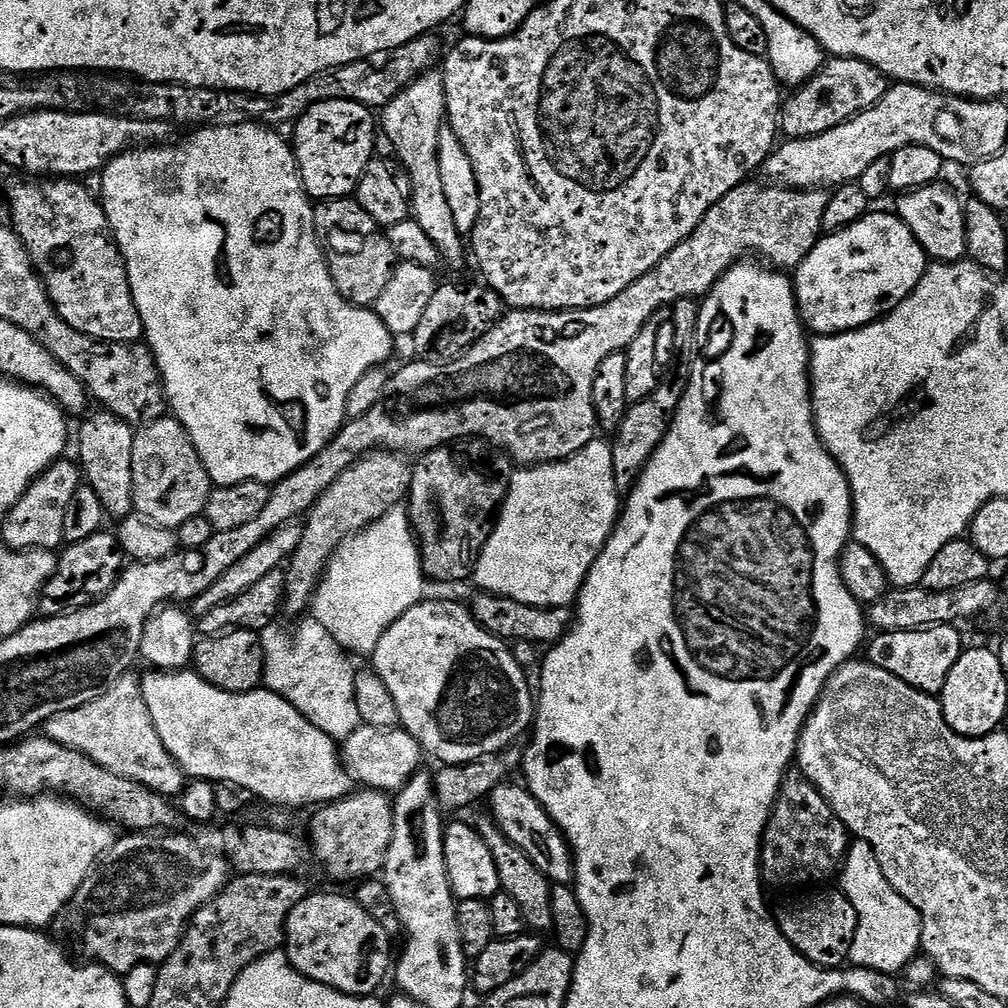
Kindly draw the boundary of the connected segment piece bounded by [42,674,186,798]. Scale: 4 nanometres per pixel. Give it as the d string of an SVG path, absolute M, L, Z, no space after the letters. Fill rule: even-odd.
M135 675L119 676L106 694L94 702L50 718L43 724L42 732L49 740L86 754L86 758L110 770L110 774L138 782L160 796L176 798L184 791L186 773L170 750L162 746L162 738L158 738L158 730L154 730L154 722L150 722L150 710L146 710L140 681Z

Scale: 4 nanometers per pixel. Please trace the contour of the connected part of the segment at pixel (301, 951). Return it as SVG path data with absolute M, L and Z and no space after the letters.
M310 894L298 906L294 906L286 921L283 947L288 953L288 960L306 978L324 984L348 996L370 996L379 993L380 983L389 979L390 969L394 964L390 933L382 930L362 906L356 904L351 895L348 896L316 896Z

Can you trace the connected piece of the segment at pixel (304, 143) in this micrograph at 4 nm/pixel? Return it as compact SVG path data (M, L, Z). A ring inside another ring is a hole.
M327 100L310 106L295 121L294 151L304 191L313 201L342 200L351 197L366 166L374 159L378 120L373 109L353 100Z

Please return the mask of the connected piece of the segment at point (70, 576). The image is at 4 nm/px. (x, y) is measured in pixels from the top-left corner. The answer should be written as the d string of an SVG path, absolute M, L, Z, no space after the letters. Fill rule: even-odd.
M101 530L82 542L68 544L59 553L56 572L44 584L44 591L38 597L39 611L45 617L62 616L90 606L114 587L125 567L126 557L111 531Z

